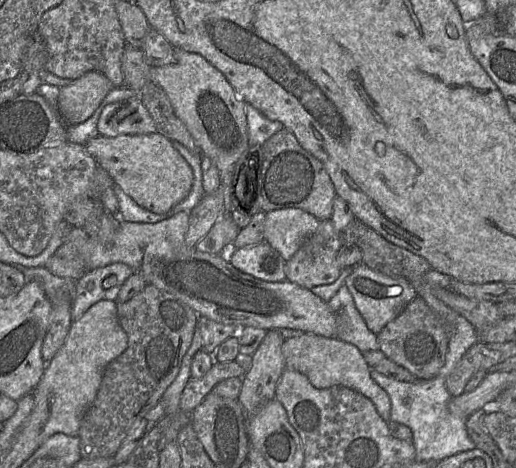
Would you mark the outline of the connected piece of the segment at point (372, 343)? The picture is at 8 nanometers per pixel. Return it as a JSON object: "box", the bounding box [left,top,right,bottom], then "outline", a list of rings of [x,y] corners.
{"box":[328,284,380,352],"outline":[[[344,284],[328,302],[336,317],[336,338],[355,345],[361,352],[380,350],[377,335],[366,325]]]}

